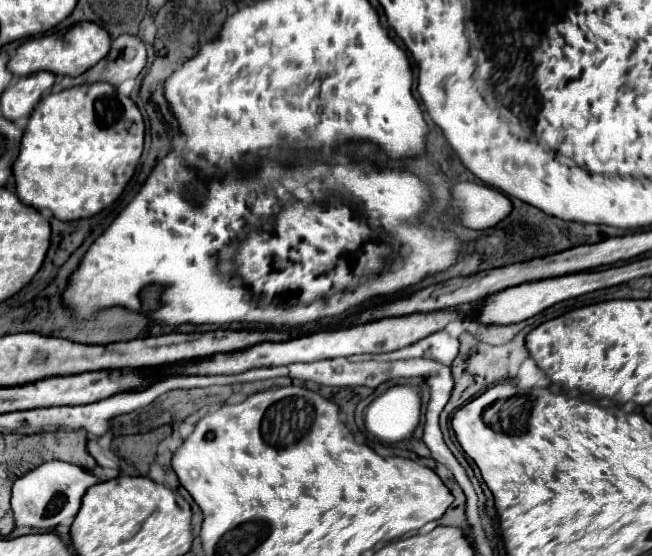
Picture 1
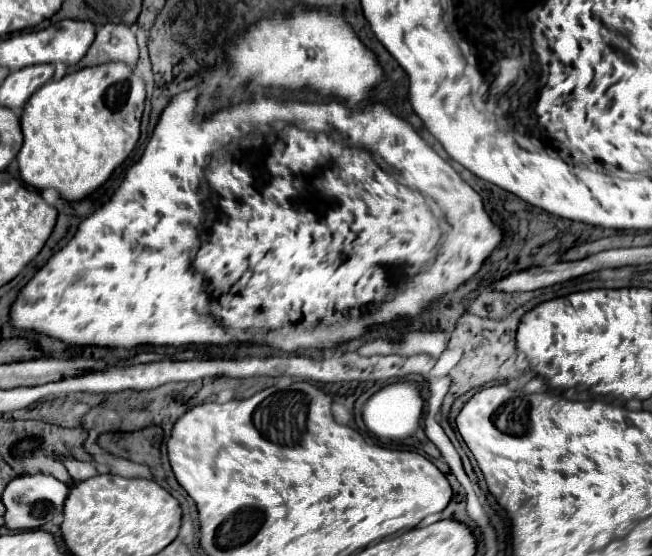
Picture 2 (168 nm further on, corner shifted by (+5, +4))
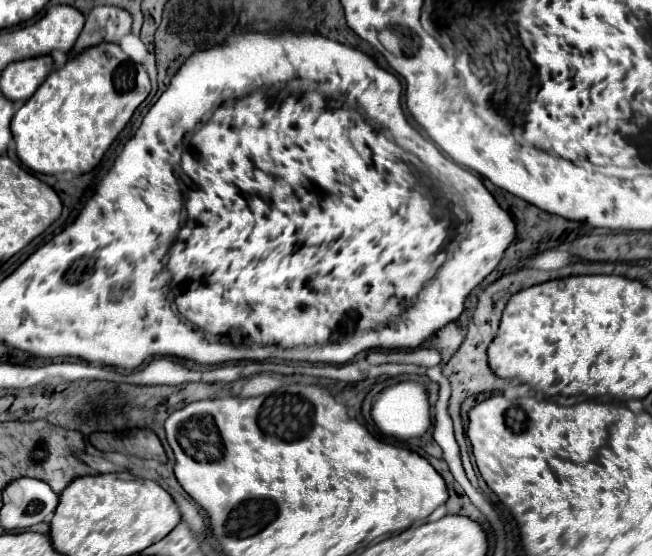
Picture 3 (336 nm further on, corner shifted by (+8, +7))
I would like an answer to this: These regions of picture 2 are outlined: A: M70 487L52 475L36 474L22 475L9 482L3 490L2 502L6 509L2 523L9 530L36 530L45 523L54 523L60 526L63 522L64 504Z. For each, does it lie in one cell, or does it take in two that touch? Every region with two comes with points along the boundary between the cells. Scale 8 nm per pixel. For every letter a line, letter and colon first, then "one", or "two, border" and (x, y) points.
A: one

